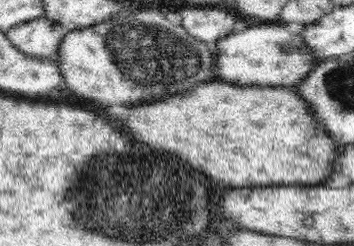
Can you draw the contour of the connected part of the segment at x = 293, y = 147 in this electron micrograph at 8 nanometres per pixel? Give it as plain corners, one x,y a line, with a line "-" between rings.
198,83
194,89
188,88
188,91
164,97
160,101
152,101
152,103
140,103
130,107
128,117
124,119
124,129
130,137
134,137
134,141
146,143
148,147
154,149
162,149
168,151
172,155
176,155
182,161
188,161
192,167
200,167
204,171
206,177
212,177
214,181
224,181
232,187
250,187
250,185
258,185
258,187
270,187
270,185
314,185
314,183
322,183
328,175
332,175
332,159
338,157
336,153
336,145
334,140
330,139
328,132
315,121
315,118
306,109
306,103
302,98
294,92
294,88
289,87
272,87
272,86
240,86
228,83

